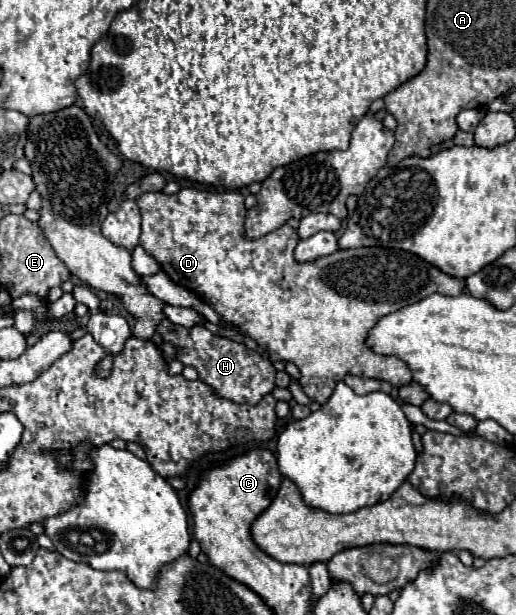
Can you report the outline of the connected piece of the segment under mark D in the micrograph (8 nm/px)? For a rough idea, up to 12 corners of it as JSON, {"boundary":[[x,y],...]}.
{"boundary":[[241,192],[137,198],[141,246],[325,404],[411,382],[379,318],[463,280],[391,248],[293,258]]}

